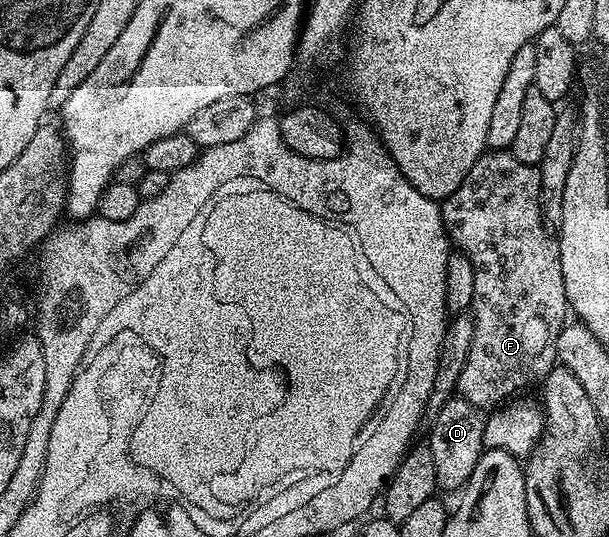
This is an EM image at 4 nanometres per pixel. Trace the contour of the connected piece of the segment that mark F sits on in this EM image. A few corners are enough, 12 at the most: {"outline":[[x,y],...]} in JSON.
{"outline":[[489,150],[440,203],[475,290],[456,393],[544,383],[567,324],[541,171]]}

